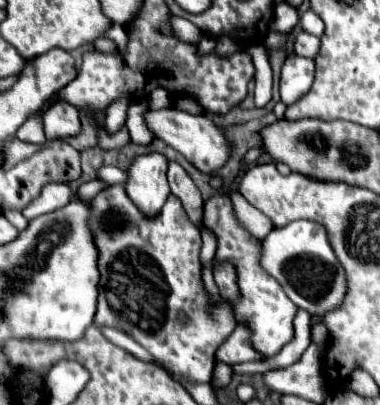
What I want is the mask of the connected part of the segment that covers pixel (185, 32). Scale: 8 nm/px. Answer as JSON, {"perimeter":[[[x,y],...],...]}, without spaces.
{"perimeter":[[[172,17],[172,27],[176,37],[180,37],[182,41],[192,41],[198,43],[202,39],[202,31],[198,31],[198,27],[194,27],[188,19],[182,17]]]}

